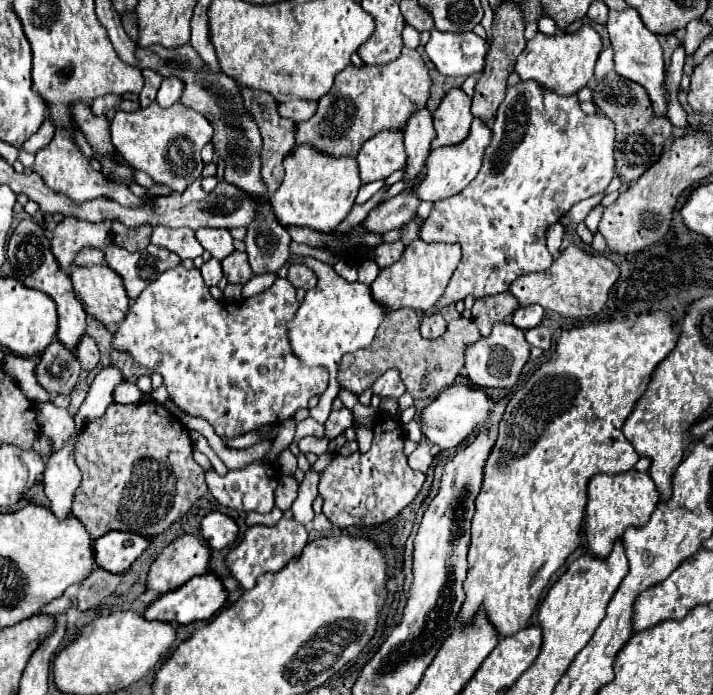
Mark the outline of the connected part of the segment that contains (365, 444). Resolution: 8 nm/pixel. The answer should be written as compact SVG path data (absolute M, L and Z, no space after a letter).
M357 425L357 427L355 427L355 431L357 431L359 451L361 451L361 453L365 453L365 451L369 449L371 441L373 441L373 431L371 431L371 427L367 427L367 425Z

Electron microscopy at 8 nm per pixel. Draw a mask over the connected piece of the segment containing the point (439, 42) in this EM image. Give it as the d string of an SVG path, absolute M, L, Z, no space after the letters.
M433 29L425 51L441 75L469 77L485 69L487 45L475 33L443 33Z

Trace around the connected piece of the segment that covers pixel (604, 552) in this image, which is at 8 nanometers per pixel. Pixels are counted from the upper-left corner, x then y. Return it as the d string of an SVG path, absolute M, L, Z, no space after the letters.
M635 469L615 475L615 477L595 475L589 481L587 495L589 495L589 503L587 503L585 535L587 535L591 551L597 557L607 557L611 553L613 543L625 533L627 527L645 525L659 503L659 491L653 479L647 473L637 473Z

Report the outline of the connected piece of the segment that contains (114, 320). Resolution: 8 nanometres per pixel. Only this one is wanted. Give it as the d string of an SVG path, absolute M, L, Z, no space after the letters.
M107 265L75 267L71 273L73 291L85 305L85 311L93 315L101 325L113 327L125 321L131 307L131 299L125 293L121 277Z

